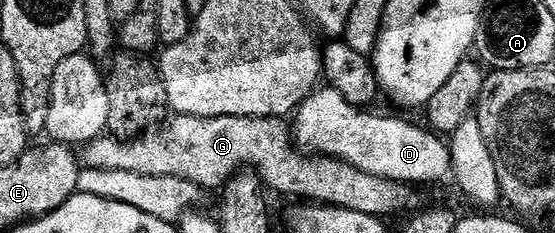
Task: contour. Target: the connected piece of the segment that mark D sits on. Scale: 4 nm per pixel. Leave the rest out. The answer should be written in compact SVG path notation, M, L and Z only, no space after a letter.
M324 86L307 96L296 109L290 124L292 139L305 154L337 156L342 162L350 162L350 166L358 166L358 170L403 184L432 184L451 173L452 150L443 135L424 126L418 128L396 116L371 116L370 113L346 102L338 90Z

